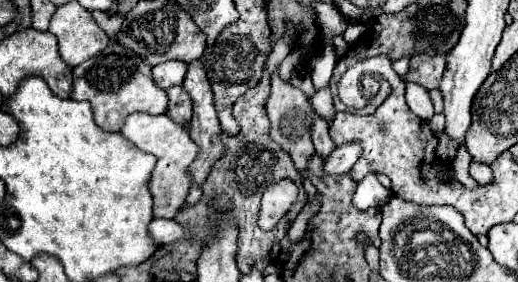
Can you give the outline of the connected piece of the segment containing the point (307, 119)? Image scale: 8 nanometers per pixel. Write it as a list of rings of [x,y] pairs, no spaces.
[[[278,69],[272,73],[272,93],[270,93],[270,99],[268,99],[268,117],[270,117],[270,123],[272,123],[272,129],[270,129],[270,135],[276,143],[280,143],[284,147],[284,151],[288,151],[288,155],[292,157],[294,161],[294,167],[300,171],[300,169],[306,169],[306,163],[312,153],[314,153],[314,147],[312,147],[312,141],[310,141],[310,125],[312,125],[312,105],[308,101],[306,95],[302,95],[300,89],[294,89],[292,85],[288,85],[286,81],[280,79],[278,75]]]

